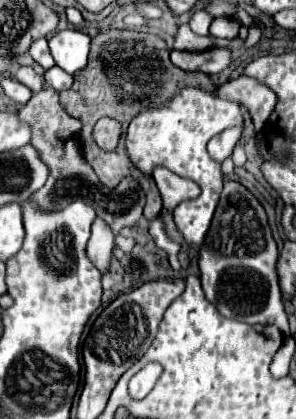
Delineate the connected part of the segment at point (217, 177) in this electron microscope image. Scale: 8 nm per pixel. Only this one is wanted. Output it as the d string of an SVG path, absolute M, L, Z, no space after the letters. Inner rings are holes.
M181 87L161 107L149 107L141 111L127 129L127 151L131 161L135 161L139 169L151 171L153 167L163 165L179 173L181 177L193 179L201 187L201 195L197 199L183 201L173 211L175 227L183 235L183 245L187 247L203 243L223 189L221 163L215 163L209 157L207 141L227 127L243 123L241 107L237 105L239 103L219 97L217 91L205 91L201 87Z

